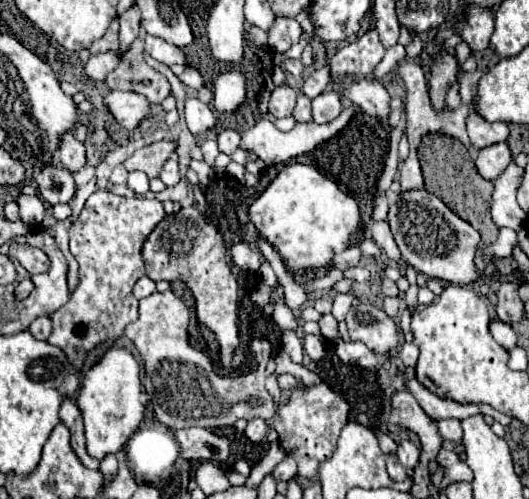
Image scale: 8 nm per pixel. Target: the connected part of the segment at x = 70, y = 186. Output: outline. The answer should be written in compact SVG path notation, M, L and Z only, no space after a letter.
M56 164L44 166L36 178L40 196L48 202L48 204L60 204L60 202L70 202L74 192L76 192L76 184L74 184L74 176L68 168L60 168Z

